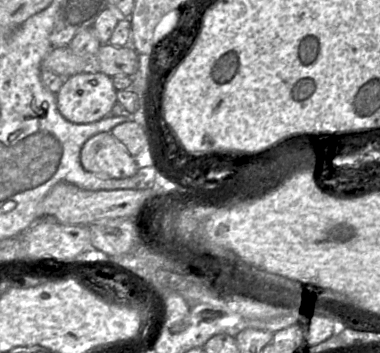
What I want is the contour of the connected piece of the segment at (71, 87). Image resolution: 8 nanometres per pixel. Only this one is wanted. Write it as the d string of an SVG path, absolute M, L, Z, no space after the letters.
M84 71L64 79L56 103L69 122L93 123L110 115L116 94L111 77L100 71Z

